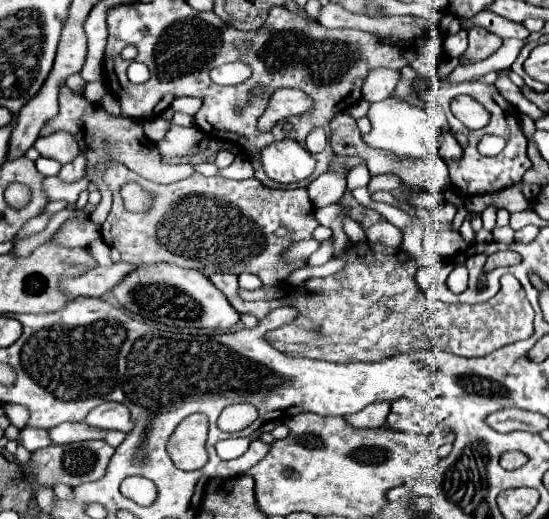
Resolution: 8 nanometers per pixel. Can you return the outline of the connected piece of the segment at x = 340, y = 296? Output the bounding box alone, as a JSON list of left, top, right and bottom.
[265,242,533,362]

